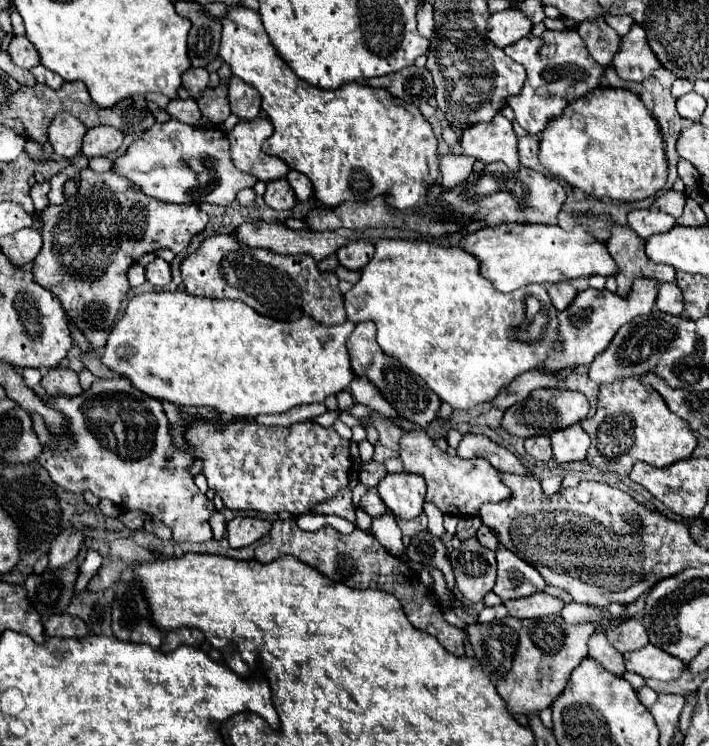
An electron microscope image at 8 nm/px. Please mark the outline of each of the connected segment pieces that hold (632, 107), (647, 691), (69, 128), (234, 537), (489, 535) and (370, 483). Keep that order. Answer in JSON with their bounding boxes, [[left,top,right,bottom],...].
[[539,86,667,202],[637,686,657,708],[49,112,87,158],[227,516,271,548],[477,526,499,550],[359,460,387,488]]

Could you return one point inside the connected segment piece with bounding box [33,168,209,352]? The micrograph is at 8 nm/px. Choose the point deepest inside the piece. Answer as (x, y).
(89, 242)

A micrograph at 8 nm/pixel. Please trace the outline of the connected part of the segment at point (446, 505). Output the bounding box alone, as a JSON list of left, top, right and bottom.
[399,432,511,516]

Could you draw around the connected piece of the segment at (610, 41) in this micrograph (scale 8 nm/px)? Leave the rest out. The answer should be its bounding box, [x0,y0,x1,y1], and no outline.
[577,18,619,66]

